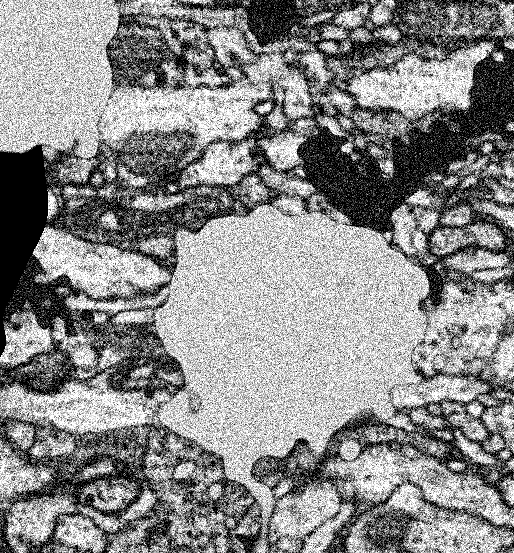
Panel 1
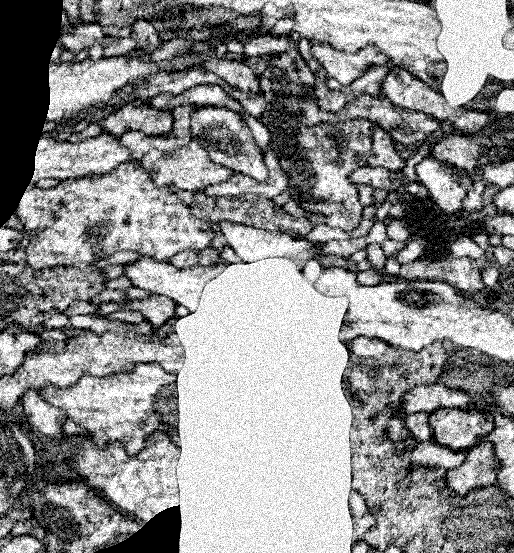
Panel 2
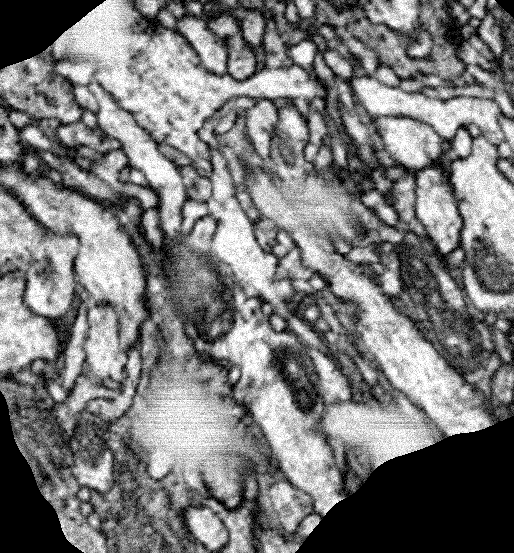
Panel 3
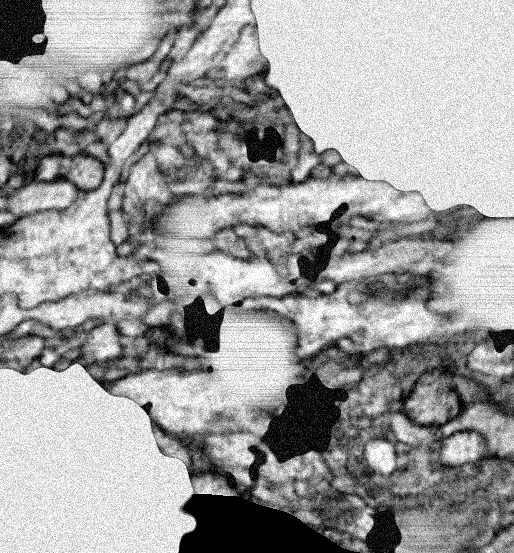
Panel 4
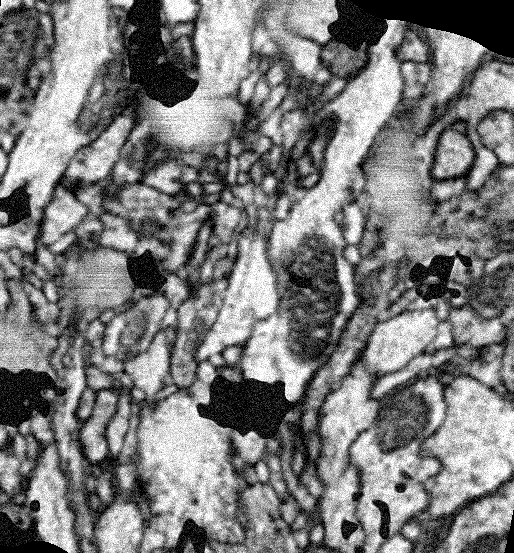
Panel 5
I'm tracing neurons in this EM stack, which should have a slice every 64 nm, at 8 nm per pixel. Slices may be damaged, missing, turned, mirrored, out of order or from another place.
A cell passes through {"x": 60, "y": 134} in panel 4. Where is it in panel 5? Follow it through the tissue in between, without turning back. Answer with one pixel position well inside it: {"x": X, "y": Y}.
{"x": 85, "y": 410}

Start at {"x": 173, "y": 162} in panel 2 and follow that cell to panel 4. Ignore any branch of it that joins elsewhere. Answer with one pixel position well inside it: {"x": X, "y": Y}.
{"x": 145, "y": 175}

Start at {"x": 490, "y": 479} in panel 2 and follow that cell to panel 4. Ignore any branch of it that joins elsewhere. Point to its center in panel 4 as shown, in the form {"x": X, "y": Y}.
{"x": 456, "y": 449}

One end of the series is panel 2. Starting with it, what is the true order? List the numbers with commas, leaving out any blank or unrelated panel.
2, 5, 1, 3, 4

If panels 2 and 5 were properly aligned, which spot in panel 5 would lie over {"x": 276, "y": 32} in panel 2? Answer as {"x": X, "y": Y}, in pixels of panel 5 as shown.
{"x": 32, "y": 273}

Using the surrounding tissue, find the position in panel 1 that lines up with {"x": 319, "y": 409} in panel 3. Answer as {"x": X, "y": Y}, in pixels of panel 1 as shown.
{"x": 109, "y": 373}

